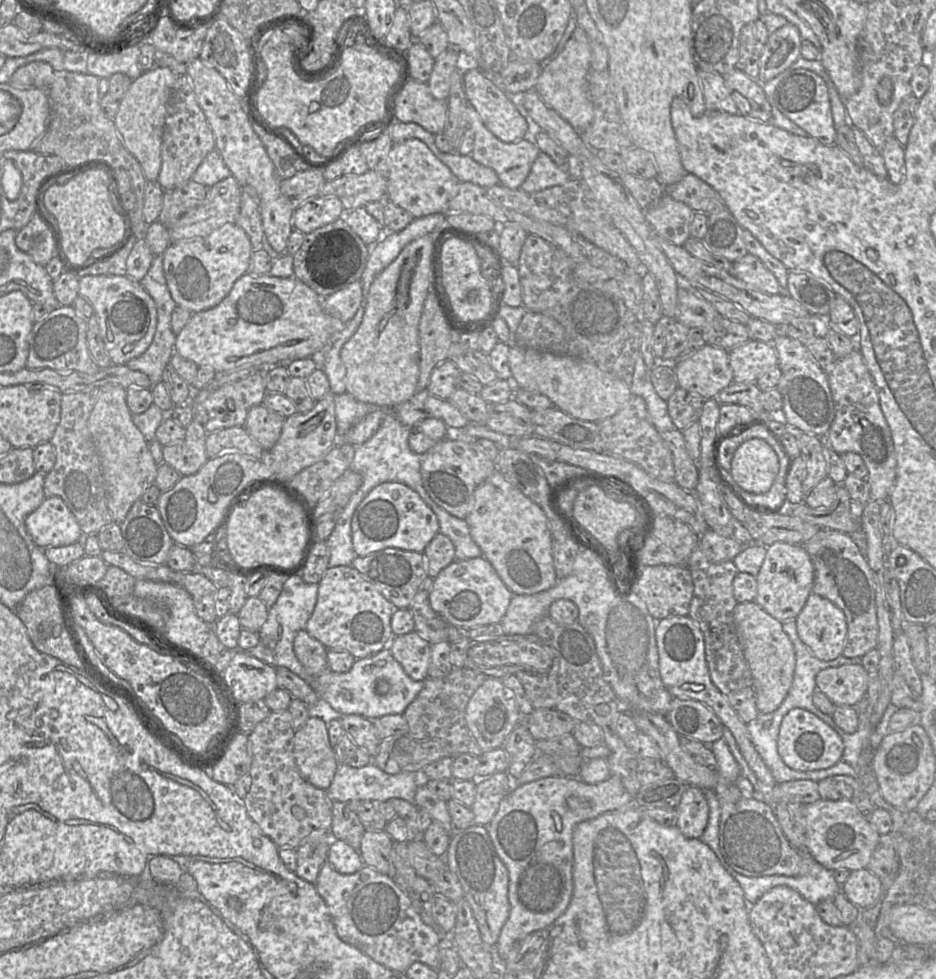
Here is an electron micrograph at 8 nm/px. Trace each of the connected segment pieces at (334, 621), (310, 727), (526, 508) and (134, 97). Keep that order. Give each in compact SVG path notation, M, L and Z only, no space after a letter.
M352 566L329 567L318 583L317 602L305 631L327 649L347 651L356 659L388 648L395 637L391 619L397 607Z
M310 717L294 734L294 758L301 776L313 786L326 790L340 762L330 745L327 723Z
M498 471L476 487L472 506L465 518L473 540L514 595L533 595L553 587L557 582L552 556L552 536L544 510L516 486L508 482Z
M156 67L134 79L119 108L114 124L127 150L139 161L147 180L156 181L161 169L161 143L167 102L178 75L168 67Z

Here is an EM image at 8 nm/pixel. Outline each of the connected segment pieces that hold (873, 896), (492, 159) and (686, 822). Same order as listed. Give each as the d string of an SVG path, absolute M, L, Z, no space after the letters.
M868 869L851 871L841 886L841 893L860 909L872 907L879 899L883 889L881 880Z
M465 91L464 97L467 102L467 120L469 128L474 132L474 147L469 155L476 162L493 169L499 178L499 184L508 188L519 188L528 177L532 164L540 155L540 150L534 142L520 140L506 143L497 138L483 123L478 112L468 101Z
M694 786L688 787L675 810L676 828L687 838L701 840L710 813L707 792Z

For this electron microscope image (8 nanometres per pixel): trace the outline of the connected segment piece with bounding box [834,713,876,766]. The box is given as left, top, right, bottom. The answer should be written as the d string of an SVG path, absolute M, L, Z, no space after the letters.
M859 713L859 724L855 732L846 733L839 727L834 730L841 736L844 743L842 761L857 766L863 749L870 745L871 736L876 727L871 724L866 713Z

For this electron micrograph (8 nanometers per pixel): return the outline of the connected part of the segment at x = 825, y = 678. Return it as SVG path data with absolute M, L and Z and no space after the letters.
M857 664L823 669L816 676L816 689L824 693L835 706L856 706L866 697L868 672Z

